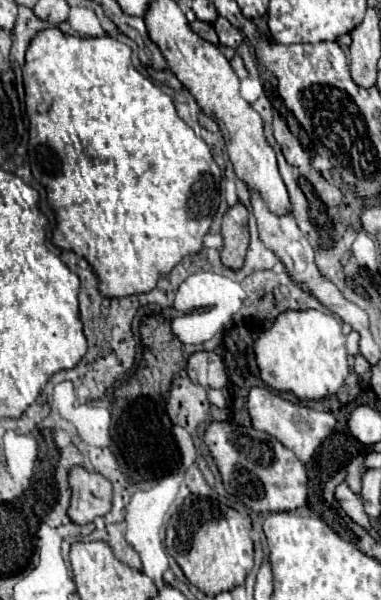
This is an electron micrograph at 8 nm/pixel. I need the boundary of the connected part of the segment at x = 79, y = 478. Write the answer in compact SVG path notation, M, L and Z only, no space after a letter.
M74 466L68 474L72 488L72 502L68 516L76 524L88 524L96 516L104 516L112 506L112 484L98 472L90 472L82 466Z

